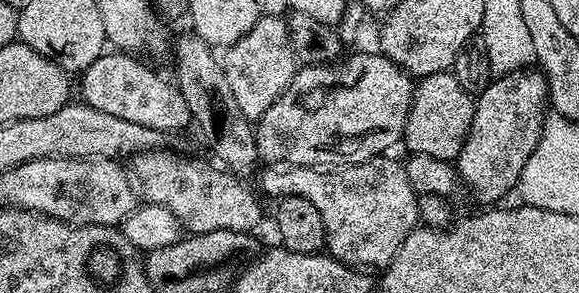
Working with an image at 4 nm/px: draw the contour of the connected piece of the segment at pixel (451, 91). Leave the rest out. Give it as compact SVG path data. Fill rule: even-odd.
M452 70L424 76L413 88L413 100L407 113L403 136L404 146L409 146L408 150L415 155L427 153L427 157L456 160L471 129L474 106L474 96L469 95L463 85L459 85Z

